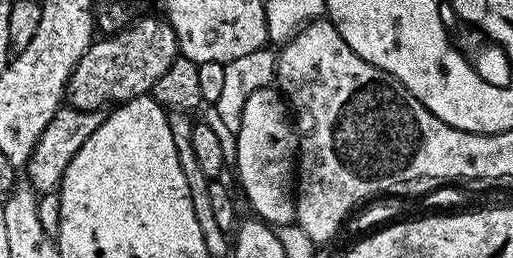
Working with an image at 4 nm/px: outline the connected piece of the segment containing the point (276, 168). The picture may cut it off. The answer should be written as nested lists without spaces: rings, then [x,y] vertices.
[[[273,86],[256,89],[243,107],[240,129],[236,136],[238,142],[238,179],[246,190],[246,199],[254,206],[253,214],[263,223],[283,229],[295,222],[294,201],[296,198],[296,160],[298,158],[298,132],[291,116],[288,104]]]

